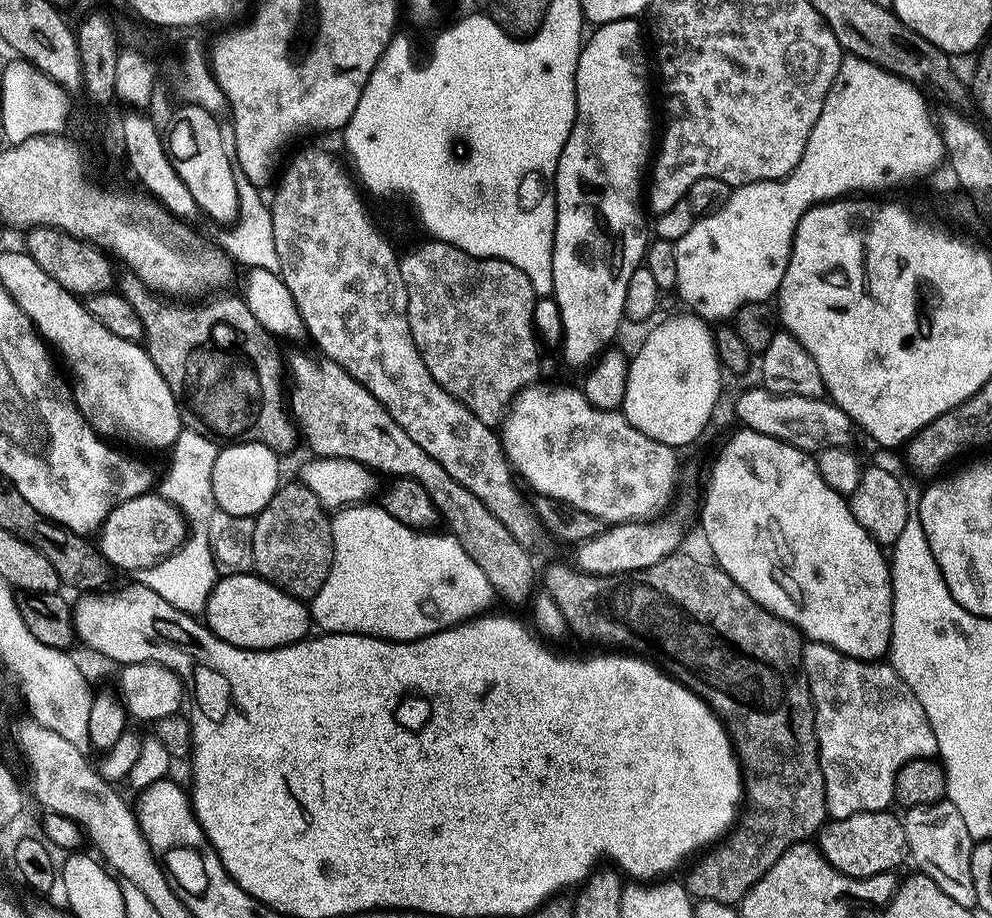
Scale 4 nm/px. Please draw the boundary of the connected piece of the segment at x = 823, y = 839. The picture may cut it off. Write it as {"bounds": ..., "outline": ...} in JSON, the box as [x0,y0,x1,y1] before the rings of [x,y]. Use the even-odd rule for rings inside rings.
{"bounds":[818,810,908,880],"outline":[[[873,810],[863,812],[857,816],[851,816],[845,820],[832,820],[824,825],[818,833],[818,847],[824,859],[832,864],[842,874],[846,874],[855,880],[869,880],[875,876],[882,875],[883,872],[896,872],[899,864],[906,860],[908,852],[908,839],[904,833],[904,824],[896,816],[884,812],[888,810]]]}

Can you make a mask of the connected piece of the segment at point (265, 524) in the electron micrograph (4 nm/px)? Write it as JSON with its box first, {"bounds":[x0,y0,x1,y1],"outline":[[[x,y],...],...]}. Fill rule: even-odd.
{"bounds":[254,483,334,602],"outline":[[[303,483],[288,484],[279,489],[268,502],[268,507],[255,517],[254,564],[255,575],[281,588],[289,596],[311,602],[322,590],[334,562],[334,546],[329,533],[320,525],[325,509]]]}

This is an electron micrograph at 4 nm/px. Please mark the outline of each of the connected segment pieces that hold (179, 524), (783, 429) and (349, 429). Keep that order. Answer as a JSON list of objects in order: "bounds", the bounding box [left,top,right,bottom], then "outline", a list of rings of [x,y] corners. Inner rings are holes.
[{"bounds":[98,496,186,573],"outline":[[[139,496],[118,506],[108,515],[98,539],[98,551],[113,569],[147,573],[182,547],[186,539],[186,521],[183,514],[163,496]]]},{"bounds":[736,390,854,451],"outline":[[[763,390],[744,392],[736,400],[736,416],[745,424],[744,428],[754,431],[759,436],[772,440],[780,440],[784,444],[806,451],[812,444],[800,444],[800,440],[816,440],[812,432],[820,432],[820,440],[832,440],[833,448],[851,445],[854,425],[852,419],[835,404],[820,400],[807,400],[804,394],[791,398],[777,398],[774,394]],[[824,424],[832,424],[828,428],[828,436],[824,436]]]},{"bounds":[288,356,540,602],"outline":[[[298,356],[292,362],[292,382],[295,387],[290,390],[288,408],[299,433],[306,436],[312,452],[310,454],[317,459],[358,461],[377,473],[388,474],[390,478],[415,478],[434,499],[441,521],[448,526],[447,531],[456,537],[462,548],[477,562],[486,580],[490,582],[493,593],[514,602],[520,602],[524,598],[531,599],[534,594],[531,589],[540,578],[540,568],[538,570],[536,566],[536,560],[530,552],[532,550],[521,544],[519,537],[511,534],[510,530],[506,530],[506,526],[470,490],[452,479],[441,465],[434,462],[434,458],[426,455],[402,430],[402,426],[394,423],[393,416],[354,377],[330,359],[324,358],[321,361]]]}]

